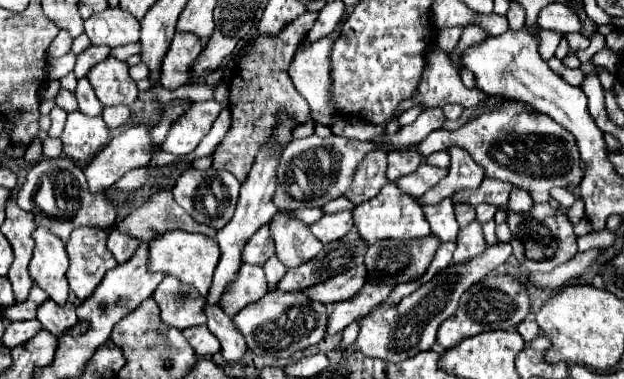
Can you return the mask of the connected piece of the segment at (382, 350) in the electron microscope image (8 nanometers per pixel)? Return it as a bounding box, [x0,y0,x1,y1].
[356,243,512,363]

